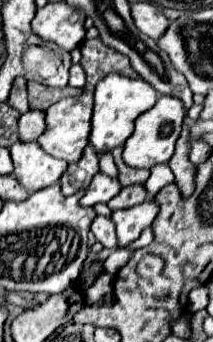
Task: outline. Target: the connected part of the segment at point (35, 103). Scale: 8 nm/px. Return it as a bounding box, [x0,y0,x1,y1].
[27,82,83,110]

